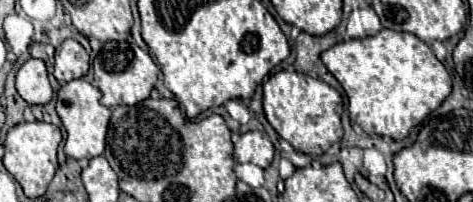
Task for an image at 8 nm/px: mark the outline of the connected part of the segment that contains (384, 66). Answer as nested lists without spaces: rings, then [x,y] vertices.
[[[383,28],[367,38],[343,40],[331,50],[325,50],[321,54],[321,60],[327,66],[327,70],[339,80],[349,98],[351,122],[359,124],[367,134],[379,134],[389,136],[393,140],[401,140],[409,134],[413,126],[417,126],[451,94],[451,78],[445,66],[435,58],[433,50],[425,42],[421,42],[415,34],[409,32],[395,32]]]

